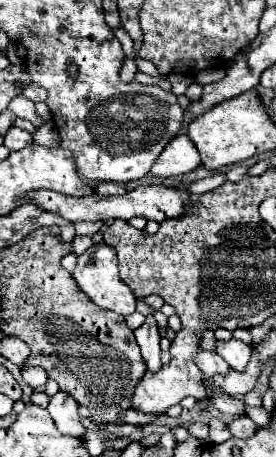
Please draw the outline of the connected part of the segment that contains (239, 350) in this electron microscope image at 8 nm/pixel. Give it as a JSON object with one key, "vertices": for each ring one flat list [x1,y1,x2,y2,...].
{"vertices":[[229,339,229,341,216,340,217,353,231,365,231,369,235,371,243,371,251,359,251,346,237,341,237,339]]}

